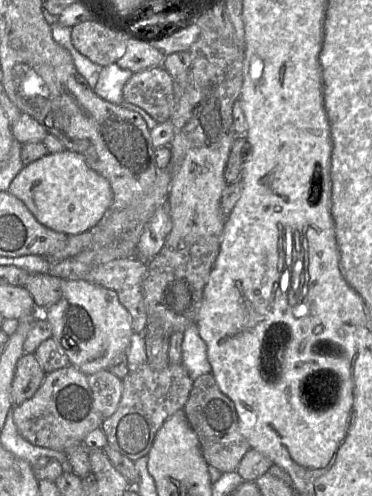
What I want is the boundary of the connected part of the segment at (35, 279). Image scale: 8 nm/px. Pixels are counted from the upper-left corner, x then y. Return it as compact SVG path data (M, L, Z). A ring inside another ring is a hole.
M30 273L24 288L26 288L38 310L46 310L57 303L62 296L62 279L48 275Z

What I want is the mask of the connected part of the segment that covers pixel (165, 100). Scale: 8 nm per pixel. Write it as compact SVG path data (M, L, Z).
M161 66L133 73L123 87L123 98L145 110L158 124L170 120L175 107L175 86Z

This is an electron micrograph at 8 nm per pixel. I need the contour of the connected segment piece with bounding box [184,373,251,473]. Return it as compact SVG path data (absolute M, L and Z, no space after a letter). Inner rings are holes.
M211 373L201 375L194 380L184 412L198 436L201 452L207 464L221 473L236 472L251 446L240 433L238 414L233 401L222 393Z

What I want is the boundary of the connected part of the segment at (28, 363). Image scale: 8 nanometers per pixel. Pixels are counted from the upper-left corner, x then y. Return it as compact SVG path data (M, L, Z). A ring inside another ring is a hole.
M24 353L18 360L11 385L11 401L20 405L33 397L46 373L33 354Z

